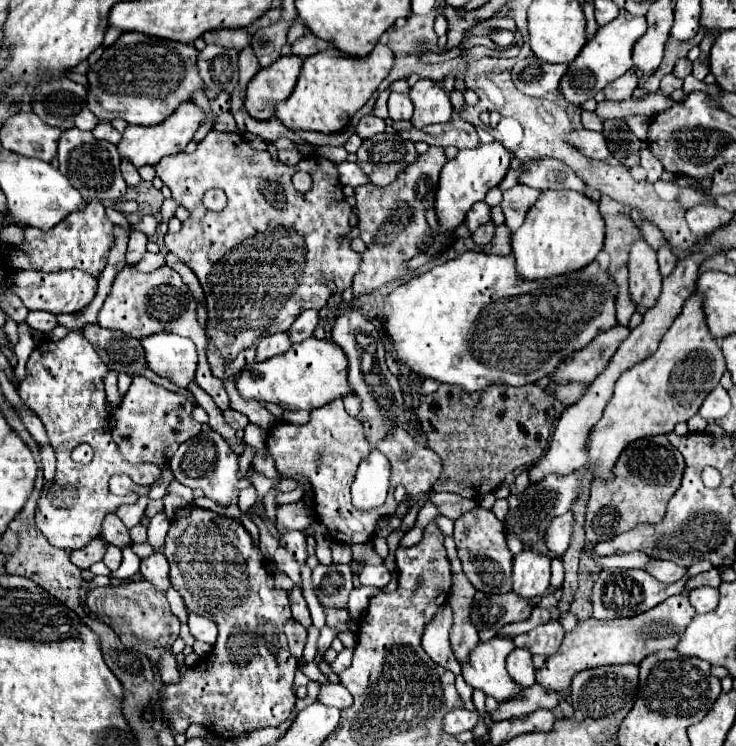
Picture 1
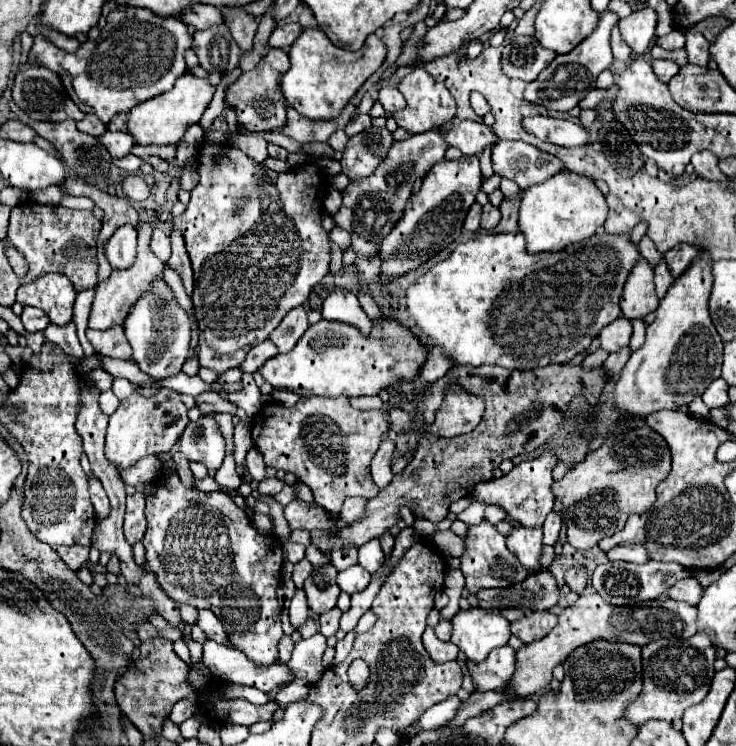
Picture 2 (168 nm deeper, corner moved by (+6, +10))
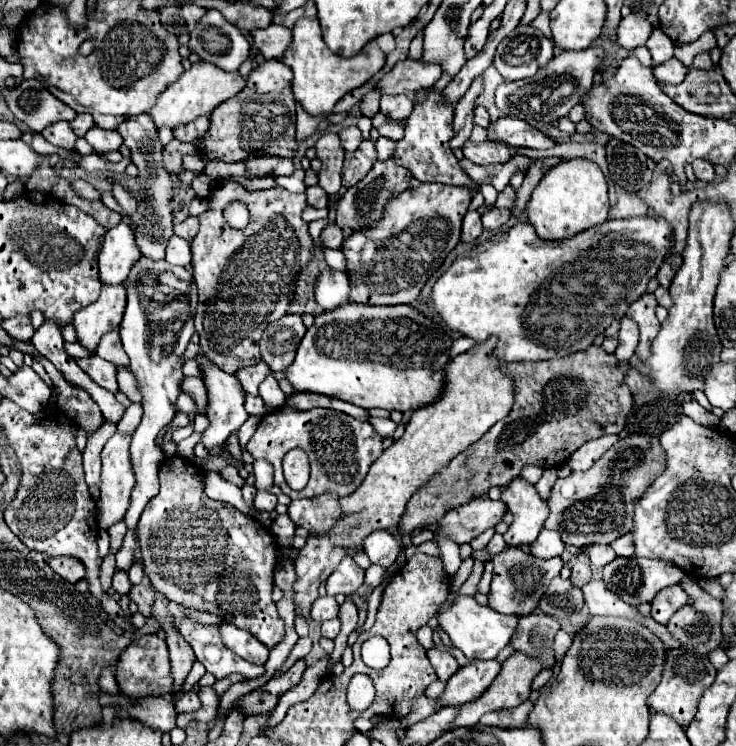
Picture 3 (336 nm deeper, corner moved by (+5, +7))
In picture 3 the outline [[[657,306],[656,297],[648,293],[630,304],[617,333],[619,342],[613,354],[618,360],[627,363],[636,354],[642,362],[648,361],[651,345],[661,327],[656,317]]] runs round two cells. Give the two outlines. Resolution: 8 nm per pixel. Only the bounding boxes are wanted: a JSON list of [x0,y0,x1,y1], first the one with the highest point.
[[625,293,661,361],[613,318,639,363]]

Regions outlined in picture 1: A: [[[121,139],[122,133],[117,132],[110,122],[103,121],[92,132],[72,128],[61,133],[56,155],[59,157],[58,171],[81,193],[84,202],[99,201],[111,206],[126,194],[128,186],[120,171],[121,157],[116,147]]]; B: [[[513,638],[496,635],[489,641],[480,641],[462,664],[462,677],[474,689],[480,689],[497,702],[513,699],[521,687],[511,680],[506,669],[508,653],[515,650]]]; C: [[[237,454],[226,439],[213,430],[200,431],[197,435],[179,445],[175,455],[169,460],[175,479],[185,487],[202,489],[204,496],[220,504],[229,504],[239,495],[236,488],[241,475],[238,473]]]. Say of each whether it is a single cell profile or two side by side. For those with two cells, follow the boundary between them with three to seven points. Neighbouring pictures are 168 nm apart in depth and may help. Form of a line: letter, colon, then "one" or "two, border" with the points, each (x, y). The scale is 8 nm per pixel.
A: two, border (92, 132), (91, 134), (96, 139), (102, 139), (115, 146)
B: one
C: one

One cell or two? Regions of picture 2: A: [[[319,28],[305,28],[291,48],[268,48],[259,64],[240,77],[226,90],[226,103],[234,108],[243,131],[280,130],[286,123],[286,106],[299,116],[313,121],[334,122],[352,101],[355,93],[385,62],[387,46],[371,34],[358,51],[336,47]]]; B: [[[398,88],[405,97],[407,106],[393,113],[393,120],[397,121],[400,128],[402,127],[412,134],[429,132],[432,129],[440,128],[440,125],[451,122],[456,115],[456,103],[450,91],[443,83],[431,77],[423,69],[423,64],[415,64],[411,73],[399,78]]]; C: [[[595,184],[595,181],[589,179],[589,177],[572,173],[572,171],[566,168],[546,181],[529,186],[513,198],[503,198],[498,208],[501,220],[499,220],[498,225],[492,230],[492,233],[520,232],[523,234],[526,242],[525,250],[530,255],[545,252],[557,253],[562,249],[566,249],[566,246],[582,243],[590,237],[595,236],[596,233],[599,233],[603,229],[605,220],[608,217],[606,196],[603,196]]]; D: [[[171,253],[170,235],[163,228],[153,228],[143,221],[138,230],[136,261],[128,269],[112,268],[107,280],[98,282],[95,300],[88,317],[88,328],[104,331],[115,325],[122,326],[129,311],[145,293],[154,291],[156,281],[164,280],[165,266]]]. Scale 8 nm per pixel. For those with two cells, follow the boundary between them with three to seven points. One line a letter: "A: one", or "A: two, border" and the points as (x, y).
A: two, border (288, 50), (289, 65), (282, 74), (279, 83), (279, 88), (286, 105)
B: one
C: two, border (520, 193), (517, 211), (519, 231)
D: two, border (154, 228), (149, 237), (148, 247), (159, 259), (165, 262)

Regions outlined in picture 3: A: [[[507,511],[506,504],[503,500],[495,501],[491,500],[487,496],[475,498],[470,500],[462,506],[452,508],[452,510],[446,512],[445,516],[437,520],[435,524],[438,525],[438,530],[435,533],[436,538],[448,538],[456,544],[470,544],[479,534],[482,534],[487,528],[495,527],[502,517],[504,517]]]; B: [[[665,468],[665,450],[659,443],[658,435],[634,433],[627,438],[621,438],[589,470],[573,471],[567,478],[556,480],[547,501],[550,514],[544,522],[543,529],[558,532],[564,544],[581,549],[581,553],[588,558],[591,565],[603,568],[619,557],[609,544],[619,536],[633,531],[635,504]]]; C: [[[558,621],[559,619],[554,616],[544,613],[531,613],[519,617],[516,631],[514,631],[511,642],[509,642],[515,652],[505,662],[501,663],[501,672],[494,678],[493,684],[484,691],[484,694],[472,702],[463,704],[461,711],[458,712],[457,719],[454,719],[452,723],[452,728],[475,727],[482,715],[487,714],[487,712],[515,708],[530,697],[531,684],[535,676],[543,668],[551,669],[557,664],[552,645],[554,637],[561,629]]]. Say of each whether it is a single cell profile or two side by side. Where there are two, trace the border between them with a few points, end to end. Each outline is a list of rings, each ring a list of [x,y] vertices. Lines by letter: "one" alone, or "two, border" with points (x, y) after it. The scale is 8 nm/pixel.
A: one
B: two, border (608, 545), (595, 542), (580, 548)
C: two, border (515, 651), (521, 651), (536, 658), (543, 667)

